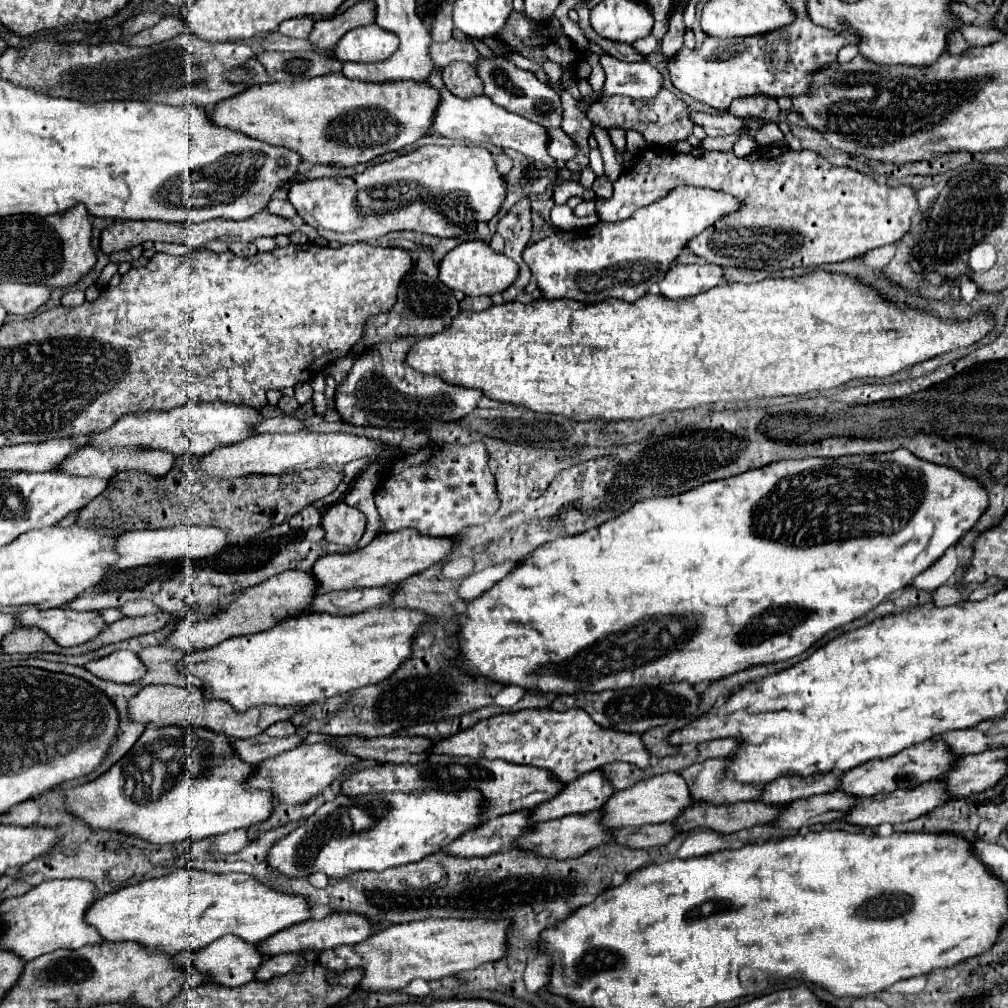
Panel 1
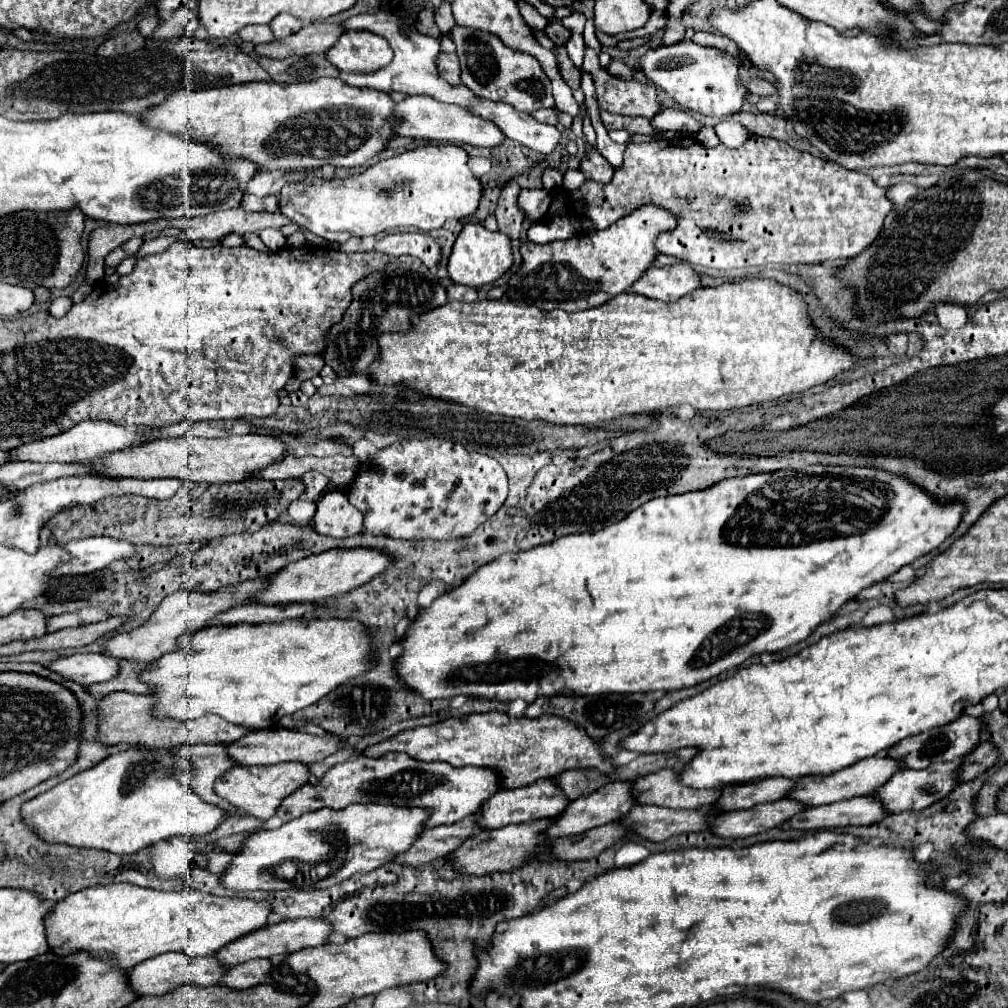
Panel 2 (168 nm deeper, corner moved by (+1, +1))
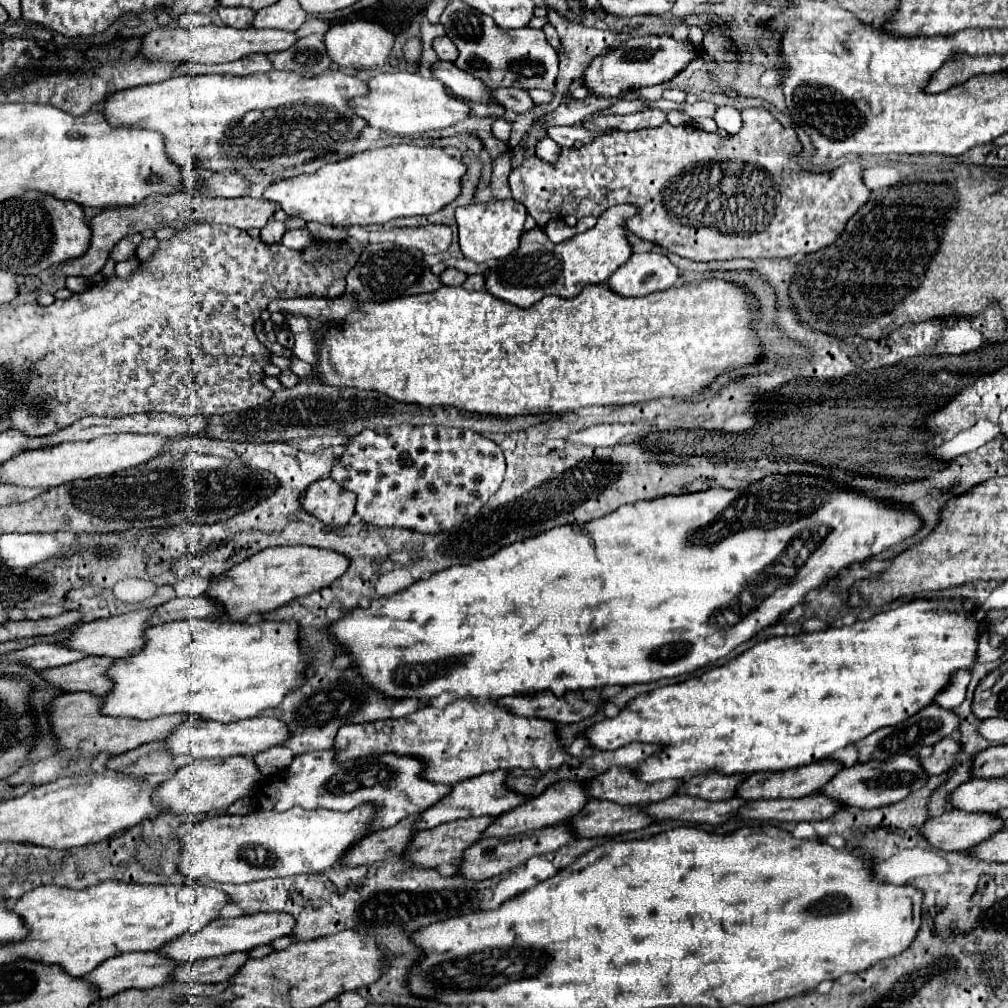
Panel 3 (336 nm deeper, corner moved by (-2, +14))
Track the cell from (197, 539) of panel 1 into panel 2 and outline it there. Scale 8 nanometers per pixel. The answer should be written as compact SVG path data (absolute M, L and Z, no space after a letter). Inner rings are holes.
M90 537L80 541L70 541L62 545L64 551L72 555L72 561L56 567L56 577L60 575L86 575L108 567L112 561L122 557L132 557L136 545L128 541L118 541L112 537Z

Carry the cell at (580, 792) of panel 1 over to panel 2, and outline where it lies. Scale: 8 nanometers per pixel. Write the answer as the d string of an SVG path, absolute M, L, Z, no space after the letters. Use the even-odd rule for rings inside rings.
M540 779L540 783L532 783L528 787L518 787L518 789L500 789L488 803L484 803L484 809L478 811L478 827L482 829L498 829L506 827L512 823L526 823L534 819L550 819L554 815L560 815L570 801L566 795L560 791L560 787L552 779Z

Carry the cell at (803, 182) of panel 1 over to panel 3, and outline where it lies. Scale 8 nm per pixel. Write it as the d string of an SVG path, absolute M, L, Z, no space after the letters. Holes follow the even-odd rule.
M755 106L755 108L745 108L741 112L743 116L743 128L741 132L737 132L735 136L729 138L719 138L719 134L711 134L705 130L699 130L695 126L673 126L669 122L657 126L657 128L643 128L643 130L633 130L631 134L627 132L613 132L613 134L605 134L599 136L593 144L581 146L581 148L563 148L561 156L555 164L547 164L539 158L527 158L519 168L511 170L509 176L509 184L511 184L511 192L513 192L513 200L521 202L527 212L535 218L535 222L539 226L547 224L553 218L565 218L569 214L573 214L575 218L583 218L583 216L601 216L607 208L615 206L615 204L637 204L639 206L639 214L635 218L631 218L627 222L627 228L637 234L639 238L659 244L663 248L667 248L673 254L685 256L689 260L701 260L701 262L711 262L711 260L731 260L731 258L791 258L795 254L811 254L817 252L821 248L827 248L831 244L835 244L839 240L839 236L845 230L845 224L859 212L861 206L867 204L871 190L863 184L863 168L859 164L841 164L839 168L831 170L831 172L809 172L799 168L799 164L795 162L797 154L803 150L797 132L793 128L785 128L783 124L779 124L779 120L763 106Z

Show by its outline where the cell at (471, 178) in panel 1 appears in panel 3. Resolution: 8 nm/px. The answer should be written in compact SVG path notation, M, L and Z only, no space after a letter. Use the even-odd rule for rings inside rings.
M395 144L375 150L365 150L353 154L347 160L333 162L321 166L313 174L299 174L281 182L271 184L263 198L277 202L289 216L299 216L307 222L319 222L327 226L369 226L369 224L383 224L399 216L415 216L415 214L433 214L453 202L461 194L461 178L467 174L467 166L447 154L441 146L413 146L413 144Z

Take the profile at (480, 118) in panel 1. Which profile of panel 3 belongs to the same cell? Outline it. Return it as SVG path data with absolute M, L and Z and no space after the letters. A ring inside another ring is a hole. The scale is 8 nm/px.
M395 72L371 78L369 94L355 98L355 112L363 116L369 126L395 134L423 134L427 130L453 126L471 116L471 108L465 102L449 96L441 82L423 78L419 72Z

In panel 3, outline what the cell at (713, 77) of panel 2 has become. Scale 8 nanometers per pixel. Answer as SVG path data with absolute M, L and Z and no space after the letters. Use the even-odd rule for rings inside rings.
M669 34L637 36L637 38L621 42L607 56L597 56L589 64L589 68L585 70L583 78L585 78L585 84L593 92L597 92L605 98L621 96L629 90L639 90L645 86L669 82L673 76L681 74L699 56L701 56L701 50L691 40L679 40L679 38L669 36Z

